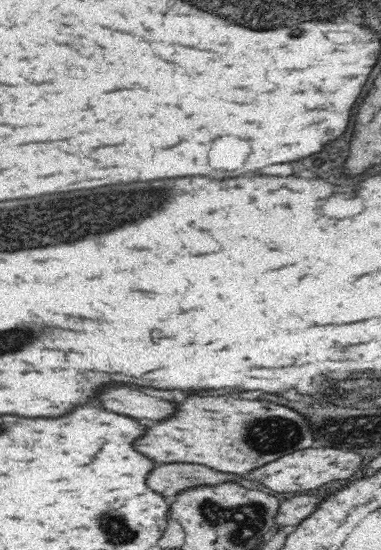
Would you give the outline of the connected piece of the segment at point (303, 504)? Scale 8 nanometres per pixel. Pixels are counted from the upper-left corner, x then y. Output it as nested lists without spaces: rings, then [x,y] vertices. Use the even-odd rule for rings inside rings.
[[[296,494],[293,498],[281,503],[276,514],[276,524],[290,526],[290,524],[298,525],[304,522],[321,506],[323,500],[324,497],[320,495]]]

